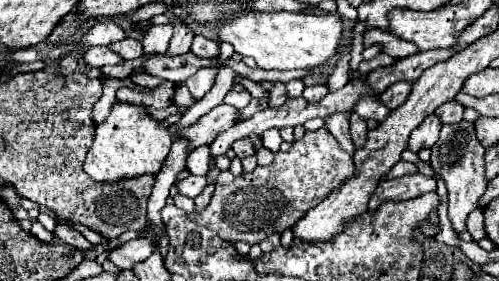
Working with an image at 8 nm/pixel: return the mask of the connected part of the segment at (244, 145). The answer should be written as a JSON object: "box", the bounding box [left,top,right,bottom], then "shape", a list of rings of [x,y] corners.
{"box":[231,138,255,158],"shape":[[[249,138],[233,142],[231,150],[233,150],[233,152],[239,156],[239,158],[245,158],[245,156],[251,156],[251,154],[255,154],[255,150],[253,150],[253,146],[251,146],[251,140],[249,140]]]}

